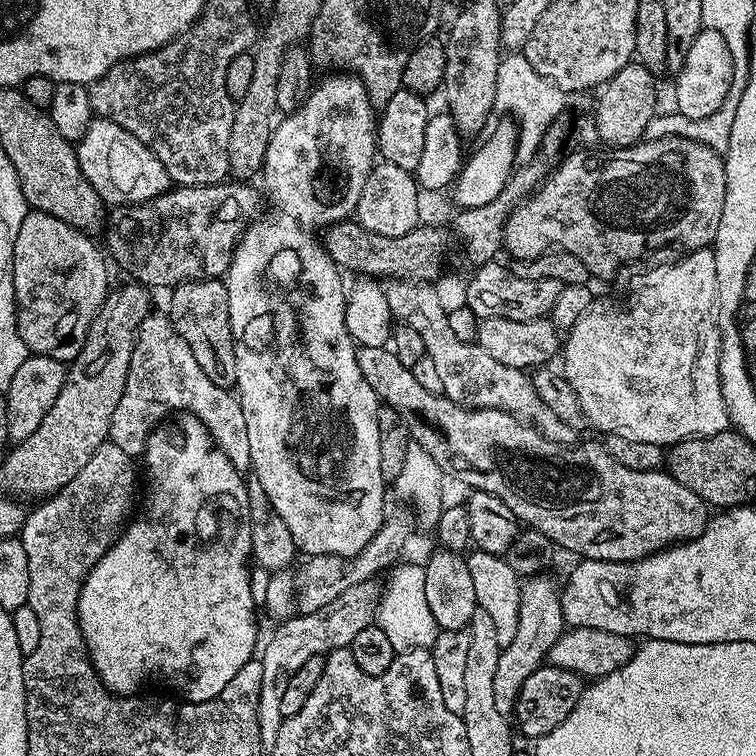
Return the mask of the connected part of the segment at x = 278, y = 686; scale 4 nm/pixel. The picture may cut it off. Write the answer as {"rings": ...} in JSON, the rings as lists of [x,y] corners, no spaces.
{"rings":[[[367,582],[358,586],[350,586],[350,590],[346,590],[346,594],[338,594],[338,598],[334,598],[334,602],[322,606],[322,610],[314,610],[314,614],[293,614],[287,620],[275,625],[276,629],[273,630],[272,637],[269,638],[268,645],[264,648],[264,656],[259,657],[262,666],[262,690],[258,696],[258,726],[260,727],[260,742],[265,749],[271,750],[278,738],[278,730],[285,718],[280,712],[282,690],[286,690],[286,682],[290,682],[294,670],[298,670],[298,666],[304,665],[309,658],[325,657],[334,650],[351,646],[354,637],[360,631],[366,630],[368,624],[373,623],[381,593],[381,589],[377,585],[375,588],[374,585],[375,583]]]}

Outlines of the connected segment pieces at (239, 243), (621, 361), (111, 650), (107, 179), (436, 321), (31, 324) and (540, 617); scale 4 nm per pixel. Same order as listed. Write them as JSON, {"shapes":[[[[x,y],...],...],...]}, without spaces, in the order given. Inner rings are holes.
{"shapes":[[[[332,74],[336,76],[328,76],[324,81],[317,83],[311,94],[308,96],[308,100],[302,107],[296,112],[291,113],[284,121],[277,123],[272,130],[272,136],[269,138],[269,144],[266,146],[265,160],[262,169],[262,177],[264,176],[264,184],[262,183],[263,191],[266,193],[266,211],[259,218],[252,221],[247,225],[244,230],[244,235],[236,241],[236,249],[232,255],[232,261],[228,267],[226,273],[226,283],[228,286],[228,305],[230,306],[230,330],[232,331],[232,340],[236,343],[234,346],[234,358],[236,359],[236,379],[234,381],[234,392],[240,401],[242,406],[242,415],[246,418],[246,434],[250,438],[250,462],[252,467],[250,469],[251,475],[258,481],[262,482],[262,490],[266,490],[266,498],[270,498],[270,506],[278,514],[278,518],[282,518],[282,522],[286,522],[286,527],[290,529],[290,534],[294,538],[297,549],[305,557],[317,556],[318,554],[334,554],[335,556],[353,556],[358,554],[358,550],[362,550],[362,546],[366,546],[366,542],[370,542],[370,538],[374,538],[374,534],[378,534],[380,527],[384,525],[384,518],[386,515],[386,509],[384,509],[384,488],[386,488],[386,482],[382,478],[382,465],[380,465],[380,459],[378,455],[378,418],[376,417],[376,410],[378,407],[378,401],[374,390],[370,390],[370,382],[366,382],[366,378],[362,378],[362,370],[358,370],[358,358],[356,357],[357,345],[354,343],[352,335],[346,330],[344,325],[344,302],[346,299],[346,284],[344,288],[345,277],[342,275],[341,269],[337,268],[335,262],[330,258],[330,254],[324,249],[323,243],[318,239],[312,231],[323,230],[328,227],[329,224],[336,224],[340,220],[349,219],[355,213],[358,206],[358,198],[362,198],[362,186],[366,186],[366,178],[372,172],[372,166],[378,156],[378,149],[376,146],[376,125],[378,123],[377,113],[374,111],[370,101],[368,101],[368,91],[364,83],[351,74]]],[[[711,247],[694,248],[683,253],[681,260],[652,272],[644,280],[644,285],[629,300],[619,304],[616,300],[593,299],[592,305],[578,318],[578,322],[563,337],[562,374],[574,386],[574,394],[578,394],[578,402],[582,402],[585,421],[593,424],[598,431],[608,436],[630,438],[630,442],[654,442],[661,446],[671,446],[683,440],[693,440],[695,436],[713,436],[719,432],[727,432],[730,428],[726,402],[722,398],[722,382],[720,381],[720,317],[718,315],[718,266],[716,253]]],[[[184,414],[179,417],[177,424],[173,422],[165,423],[163,426],[156,428],[150,434],[148,444],[144,448],[144,455],[142,457],[142,464],[148,467],[148,497],[144,500],[144,509],[135,513],[134,519],[121,531],[120,537],[114,542],[114,546],[110,546],[110,550],[106,550],[106,554],[102,554],[95,566],[90,570],[90,574],[86,578],[86,582],[80,591],[78,598],[78,606],[76,613],[80,619],[80,629],[84,635],[84,641],[88,647],[88,657],[92,660],[92,664],[96,668],[96,673],[99,674],[101,682],[103,682],[111,692],[115,692],[118,696],[130,696],[141,691],[140,683],[143,680],[153,680],[156,684],[165,684],[168,688],[173,688],[177,692],[177,697],[183,698],[189,704],[204,704],[207,700],[213,700],[218,694],[222,694],[222,690],[226,690],[226,686],[230,686],[230,678],[234,678],[234,674],[238,674],[238,670],[242,670],[242,666],[246,666],[246,662],[253,659],[256,648],[256,608],[258,612],[258,600],[252,597],[252,580],[248,577],[248,564],[250,568],[250,561],[252,560],[252,543],[250,542],[250,526],[248,525],[248,486],[243,476],[241,469],[235,468],[230,462],[230,458],[226,458],[226,454],[212,439],[208,433],[208,427],[203,424],[197,416],[191,414]]],[[[93,119],[89,124],[86,134],[75,145],[78,166],[82,174],[98,190],[98,194],[108,206],[130,204],[145,204],[163,192],[169,191],[170,181],[166,166],[158,162],[158,158],[145,144],[122,130],[109,120]]],[[[389,279],[382,289],[393,317],[410,326],[410,330],[418,330],[425,355],[431,358],[434,367],[438,369],[443,395],[451,396],[452,400],[466,408],[493,408],[514,414],[519,420],[538,428],[552,442],[566,445],[577,443],[577,429],[566,426],[566,422],[562,422],[562,418],[558,418],[558,414],[554,414],[554,410],[550,410],[542,398],[538,398],[532,376],[525,369],[494,362],[479,344],[462,342],[462,338],[450,331],[449,309],[444,308],[439,294],[432,288],[435,287],[431,283]]],[[[29,210],[26,218],[22,218],[22,226],[18,229],[18,239],[14,241],[14,294],[16,295],[16,325],[18,334],[22,342],[28,347],[29,353],[38,356],[52,357],[61,362],[70,362],[74,360],[77,354],[82,350],[86,334],[92,325],[92,319],[98,314],[102,302],[107,298],[110,291],[108,284],[108,268],[104,265],[106,256],[103,251],[96,249],[96,244],[91,235],[87,232],[81,232],[80,229],[62,222],[62,218],[54,218],[54,214],[46,214],[39,210]]],[[[548,574],[529,576],[520,585],[521,608],[518,610],[518,628],[510,646],[501,648],[498,666],[494,669],[494,702],[498,710],[511,713],[516,706],[518,690],[522,690],[522,682],[534,674],[545,663],[548,651],[558,642],[558,638],[566,630],[562,614],[562,591],[559,583],[548,577]]]]}

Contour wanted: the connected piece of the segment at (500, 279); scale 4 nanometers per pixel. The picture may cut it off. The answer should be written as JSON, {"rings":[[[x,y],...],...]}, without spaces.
{"rings":[[[500,262],[481,264],[475,269],[476,272],[468,280],[468,289],[464,292],[463,303],[480,320],[486,318],[514,318],[515,320],[539,320],[547,317],[551,313],[554,302],[558,302],[558,294],[561,284],[554,278],[518,278],[511,267],[500,265]]]}

